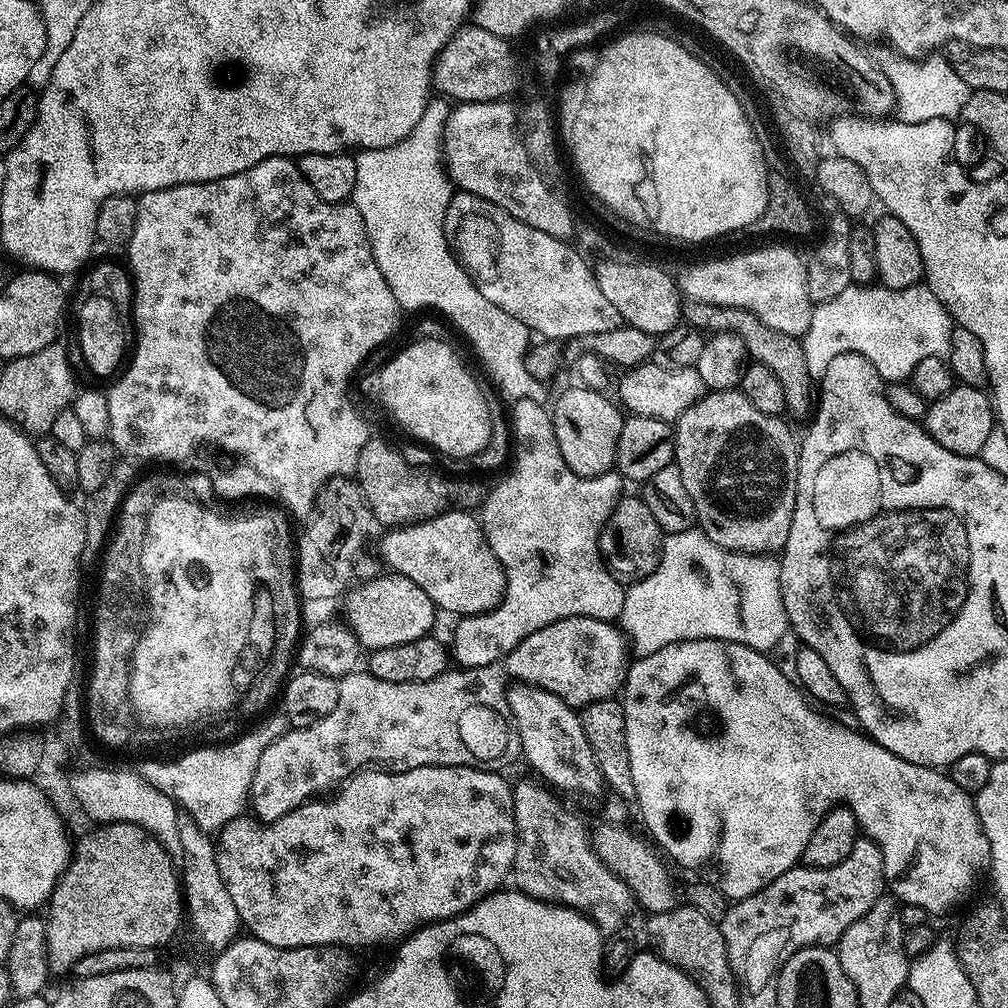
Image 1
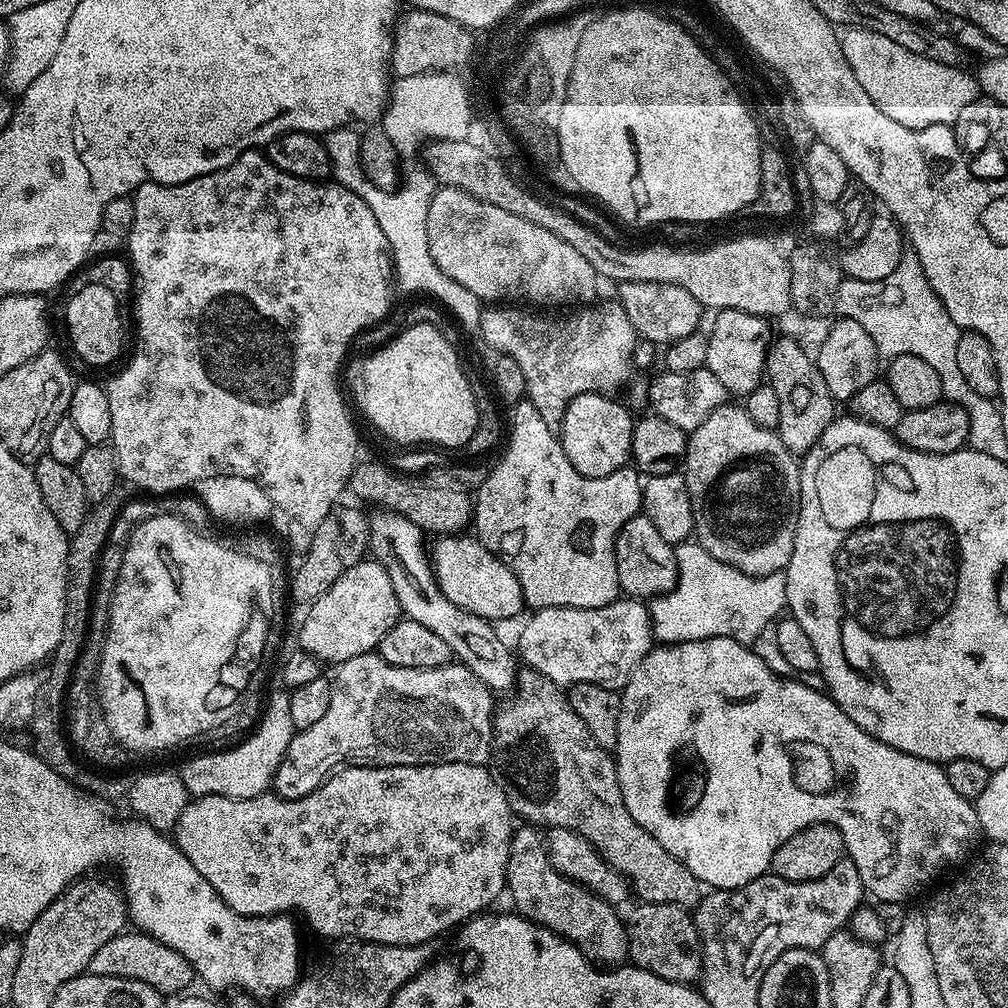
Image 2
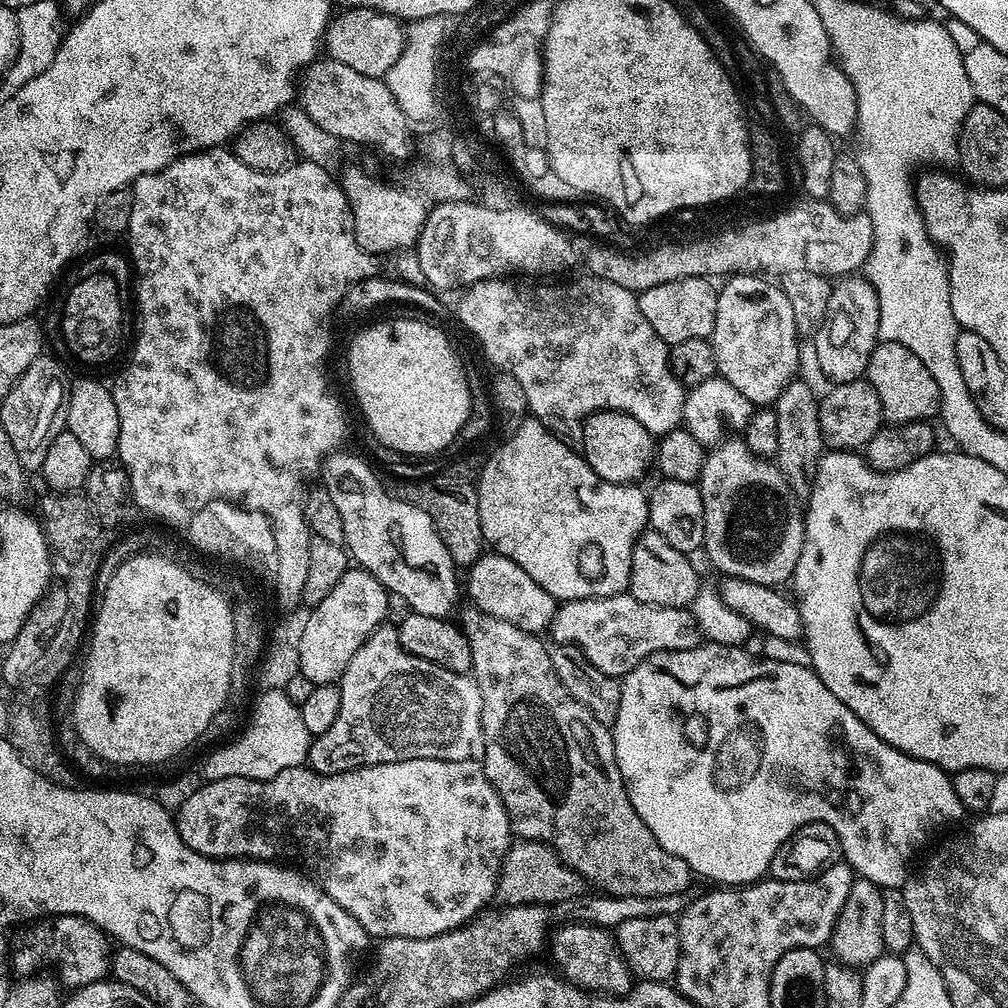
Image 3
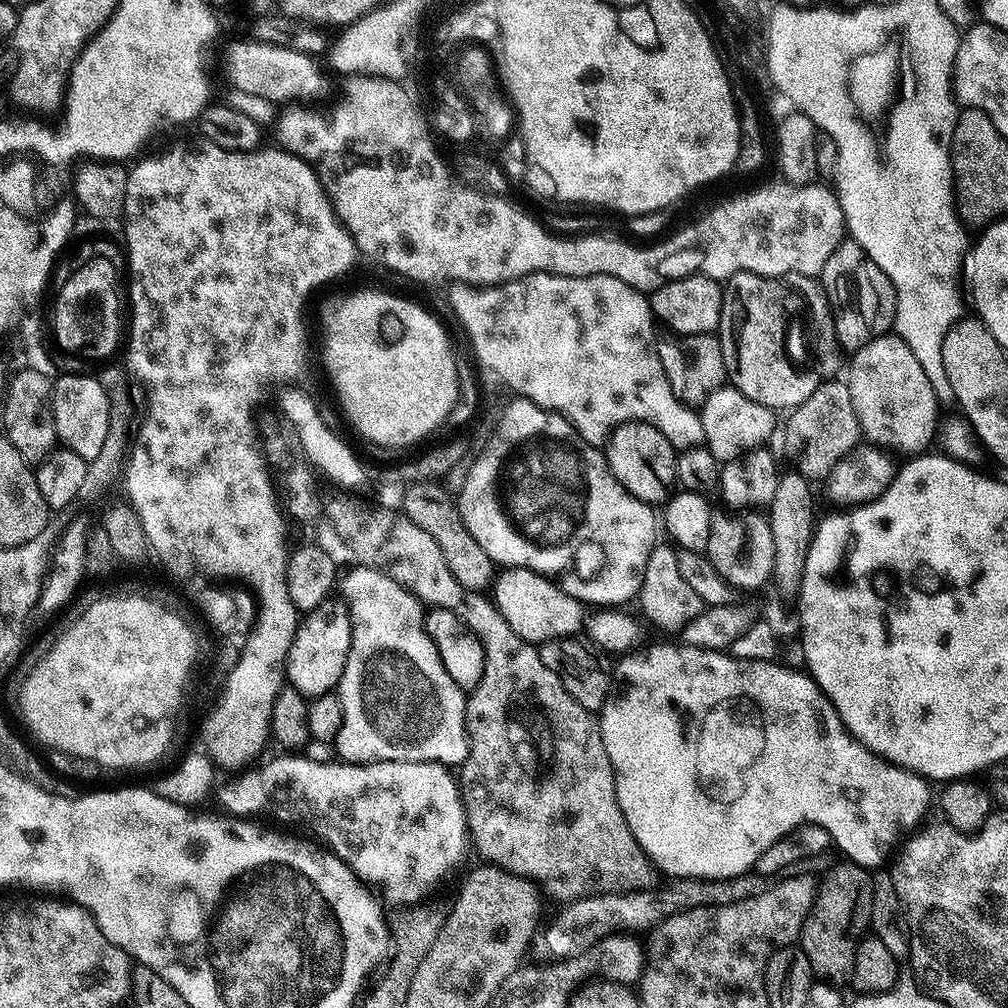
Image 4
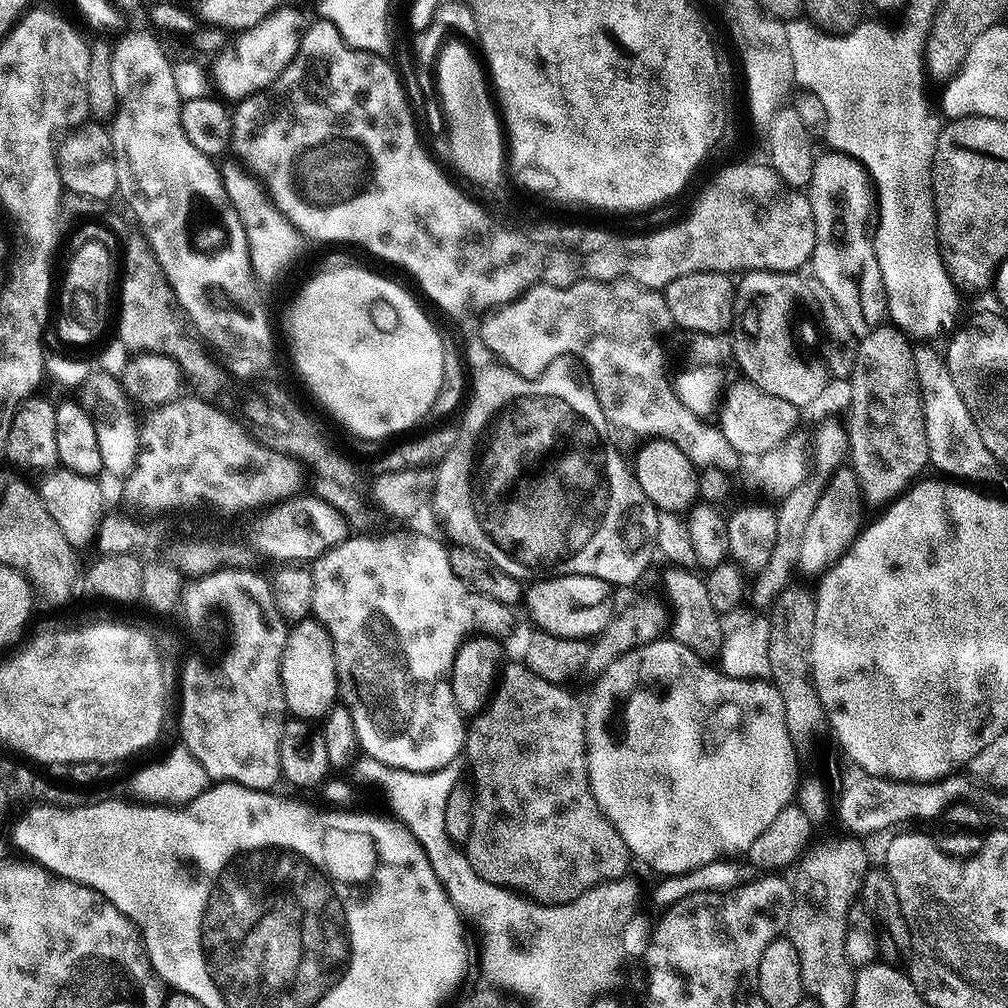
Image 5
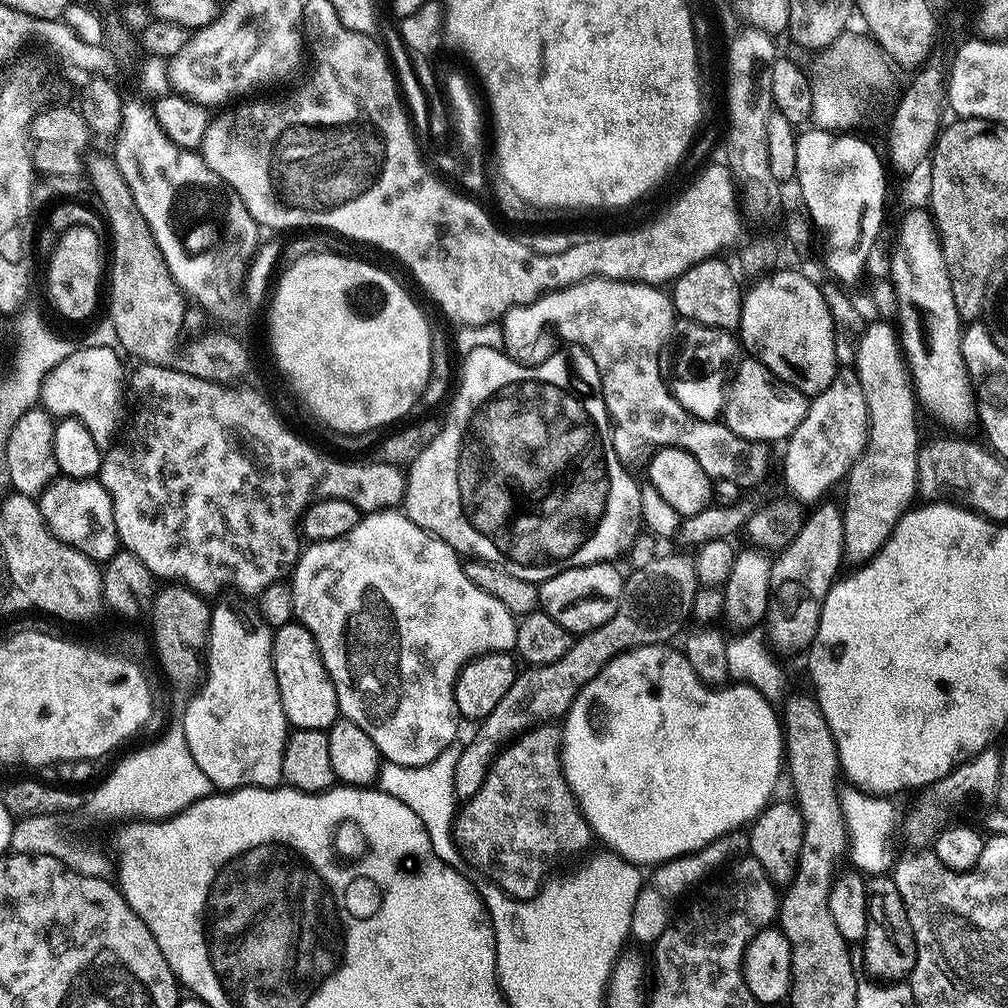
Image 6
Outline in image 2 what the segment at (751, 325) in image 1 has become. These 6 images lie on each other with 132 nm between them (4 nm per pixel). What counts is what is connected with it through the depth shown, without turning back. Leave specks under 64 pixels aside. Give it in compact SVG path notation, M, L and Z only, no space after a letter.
M780 336L768 345L768 357L764 363L767 383L778 394L778 426L775 432L782 438L786 450L800 458L809 452L822 438L822 430L830 426L838 415L838 401L830 394L822 370L818 370L813 353L807 352L796 340Z

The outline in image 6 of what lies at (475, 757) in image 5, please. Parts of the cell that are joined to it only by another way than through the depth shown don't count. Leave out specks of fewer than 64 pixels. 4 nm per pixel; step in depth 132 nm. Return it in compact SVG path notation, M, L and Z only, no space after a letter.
M541 726L533 728L524 733L523 736L512 741L503 752L497 756L495 762L492 764L492 769L486 774L486 778L482 782L482 786L476 793L467 797L459 805L455 821L452 826L452 838L456 842L456 847L459 848L463 863L469 864L472 868L477 868L478 871L484 875L485 881L497 884L500 891L508 893L510 896L515 896L518 900L530 900L537 892L540 891L542 885L545 883L548 871L555 866L559 860L564 860L567 856L572 856L575 852L580 852L588 843L593 843L594 833L591 826L586 822L586 818L580 812L580 807L576 805L574 794L570 790L570 786L564 777L564 771L560 769L560 745L562 743L562 732L556 726Z

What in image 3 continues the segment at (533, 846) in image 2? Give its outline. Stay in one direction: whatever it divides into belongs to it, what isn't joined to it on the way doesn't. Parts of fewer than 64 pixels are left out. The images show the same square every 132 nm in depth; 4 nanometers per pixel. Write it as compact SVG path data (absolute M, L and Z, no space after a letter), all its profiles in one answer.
M564 922L559 927L557 932L555 929L551 933L550 944L552 940L552 956L560 963L563 979L606 996L624 996L633 988L634 977L628 971L628 964L616 946L616 937L609 929L583 922Z

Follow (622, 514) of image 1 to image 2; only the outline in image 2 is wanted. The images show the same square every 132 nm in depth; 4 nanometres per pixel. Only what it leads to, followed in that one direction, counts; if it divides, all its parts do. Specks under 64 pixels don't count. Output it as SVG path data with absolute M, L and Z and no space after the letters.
M631 516L616 537L616 582L619 591L628 598L655 598L670 591L676 585L677 578L674 545L658 534L648 516Z

